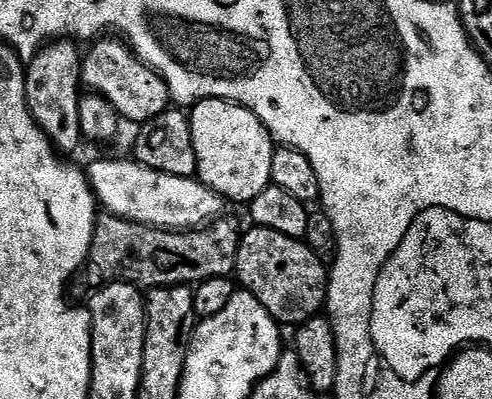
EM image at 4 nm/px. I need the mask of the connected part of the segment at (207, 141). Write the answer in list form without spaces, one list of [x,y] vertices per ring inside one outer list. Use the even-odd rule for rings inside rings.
[[[204,98],[189,114],[195,144],[196,177],[230,203],[248,204],[271,184],[271,156],[275,139],[247,106],[222,98]]]

